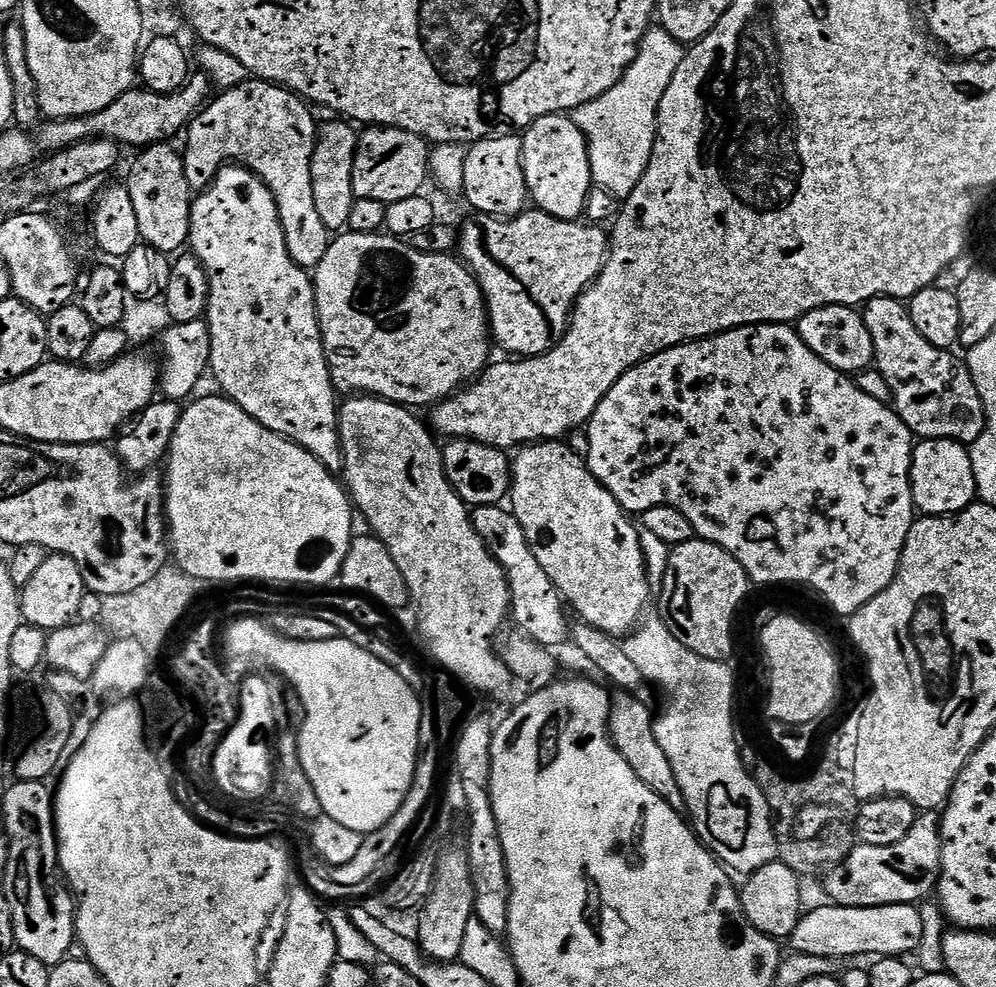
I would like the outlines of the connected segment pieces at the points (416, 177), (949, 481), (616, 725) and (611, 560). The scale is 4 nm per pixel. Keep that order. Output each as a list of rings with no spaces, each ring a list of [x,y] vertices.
[[[368,126],[359,133],[360,141],[354,158],[354,194],[356,198],[374,198],[383,204],[402,202],[402,198],[421,195],[425,180],[429,177],[430,145],[423,136],[410,134],[401,128]]]
[[[920,440],[912,449],[912,503],[917,513],[926,516],[954,516],[977,499],[972,453],[958,440]]]
[[[620,692],[615,700],[611,701],[609,709],[609,736],[612,744],[630,762],[630,766],[658,794],[663,798],[672,809],[678,813],[687,813],[686,798],[678,786],[678,778],[674,778],[674,766],[670,766],[670,758],[666,758],[666,750],[662,750],[657,736],[654,734],[654,714],[640,700],[639,697],[631,696],[629,693]]]
[[[542,440],[539,444],[527,445],[515,453],[511,465],[512,486],[510,489],[510,501],[512,500],[512,504],[510,503],[510,510],[518,518],[522,530],[526,534],[526,542],[530,542],[530,550],[534,550],[534,558],[538,558],[538,562],[542,565],[542,570],[546,570],[546,574],[550,574],[550,582],[554,582],[554,586],[560,591],[565,605],[573,613],[576,611],[580,615],[577,617],[583,623],[602,630],[607,636],[623,638],[629,635],[641,623],[642,617],[645,615],[644,607],[648,604],[648,591],[650,591],[648,565],[645,564],[644,555],[642,554],[640,532],[637,525],[635,528],[628,521],[631,520],[629,513],[620,507],[620,503],[614,498],[614,494],[610,494],[610,490],[606,490],[602,486],[602,482],[598,482],[598,478],[594,478],[594,474],[588,469],[587,459],[577,449],[573,448],[571,443],[561,442],[560,440]]]

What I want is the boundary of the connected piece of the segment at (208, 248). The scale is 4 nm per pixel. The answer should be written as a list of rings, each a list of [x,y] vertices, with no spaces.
[[[243,166],[221,167],[220,172],[213,178],[211,184],[192,201],[187,247],[208,275],[210,294],[208,295],[206,319],[210,330],[210,338],[212,339],[210,372],[211,375],[216,375],[216,380],[220,383],[221,389],[219,388],[219,391],[227,399],[233,400],[246,414],[254,417],[263,428],[277,432],[280,436],[285,436],[287,440],[293,440],[295,444],[302,446],[310,454],[314,454],[314,458],[318,458],[318,462],[322,462],[322,466],[326,466],[329,472],[333,474],[343,473],[344,451],[340,445],[340,429],[338,427],[338,393],[332,384],[328,359],[322,346],[322,334],[320,333],[318,310],[316,309],[316,286],[313,277],[305,269],[300,268],[298,262],[294,262],[294,258],[290,258],[290,250],[286,246],[284,227],[280,221],[278,206],[274,202],[274,194],[270,194],[268,187],[250,169]]]

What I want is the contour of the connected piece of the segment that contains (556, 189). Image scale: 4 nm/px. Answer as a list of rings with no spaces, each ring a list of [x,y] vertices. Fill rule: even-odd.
[[[571,115],[543,116],[523,129],[522,166],[531,203],[554,218],[580,220],[588,191],[594,187],[588,143]],[[536,203],[536,204],[535,204]]]

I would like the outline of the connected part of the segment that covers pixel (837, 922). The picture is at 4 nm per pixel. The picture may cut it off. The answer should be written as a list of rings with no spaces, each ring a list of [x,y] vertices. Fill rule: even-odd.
[[[830,903],[824,908],[803,913],[788,942],[795,953],[804,955],[848,957],[871,954],[875,958],[902,958],[917,951],[923,929],[917,905],[896,903],[882,907],[842,907]]]

